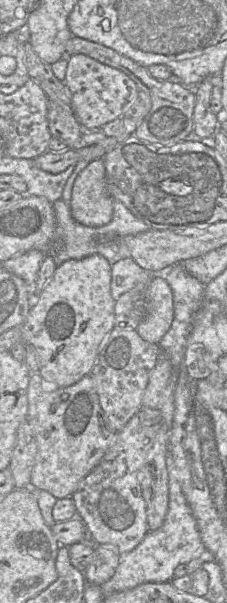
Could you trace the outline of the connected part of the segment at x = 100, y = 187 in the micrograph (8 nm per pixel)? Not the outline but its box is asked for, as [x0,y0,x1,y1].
[69,159,114,227]

